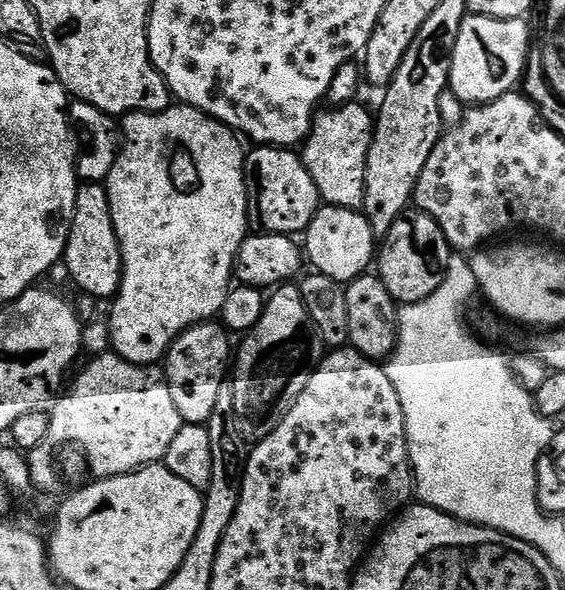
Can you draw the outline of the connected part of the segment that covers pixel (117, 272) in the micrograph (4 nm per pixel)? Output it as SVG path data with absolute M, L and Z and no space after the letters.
M84 182L77 187L74 218L62 264L68 267L68 276L80 287L79 291L96 297L97 301L111 301L119 290L124 263L118 234L114 230L114 218L110 218L108 190L103 183Z

